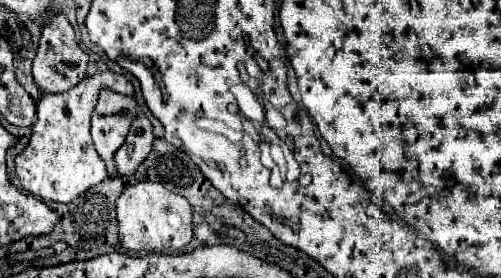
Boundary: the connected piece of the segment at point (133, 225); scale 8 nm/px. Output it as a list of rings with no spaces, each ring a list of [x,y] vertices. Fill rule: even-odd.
[[[136,183],[122,191],[116,201],[116,219],[118,219],[118,239],[126,251],[164,251],[164,249],[182,249],[192,239],[192,207],[190,203],[166,191],[160,183]]]

